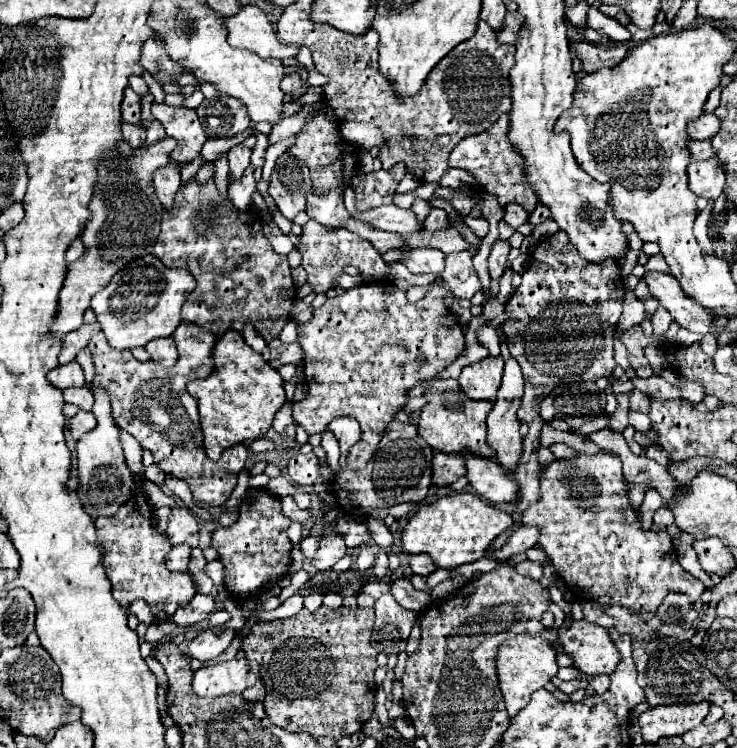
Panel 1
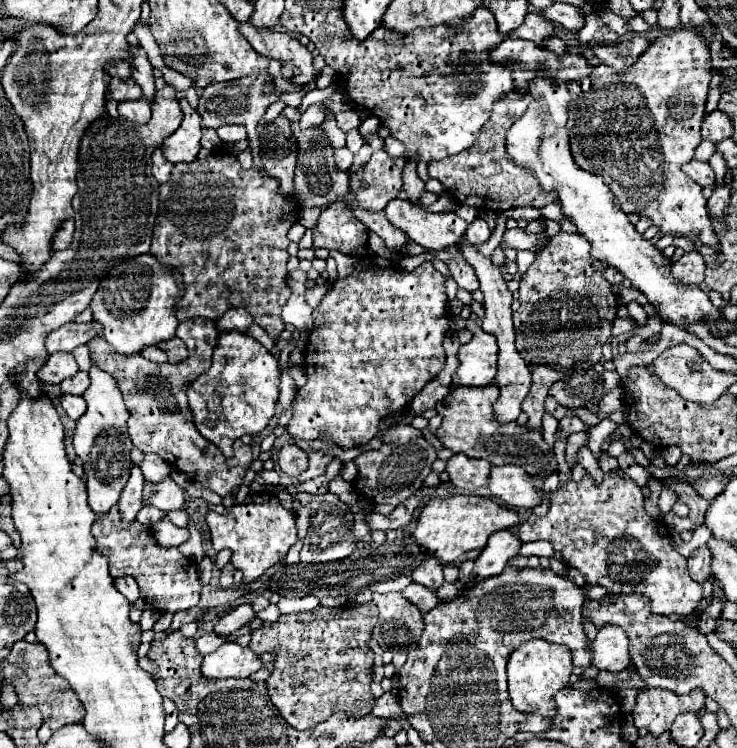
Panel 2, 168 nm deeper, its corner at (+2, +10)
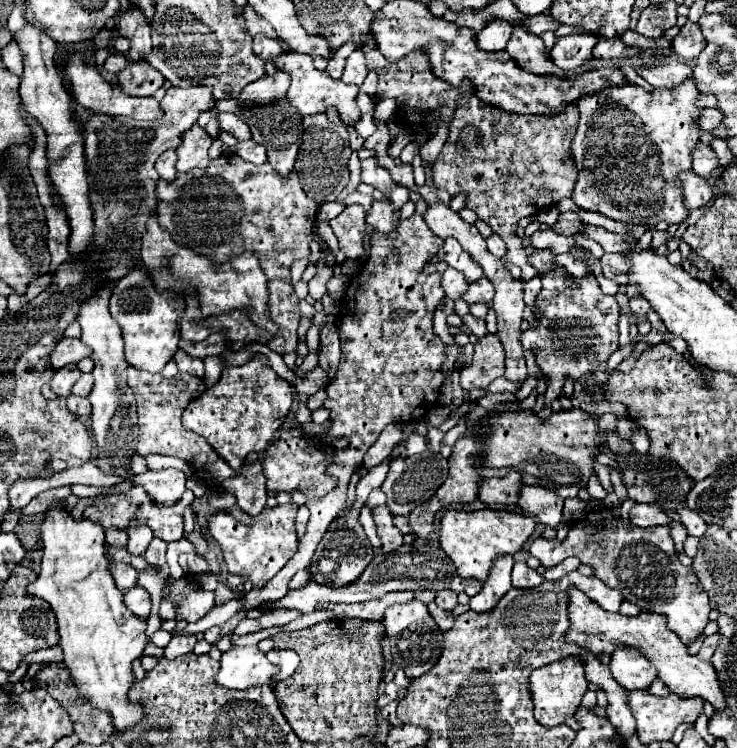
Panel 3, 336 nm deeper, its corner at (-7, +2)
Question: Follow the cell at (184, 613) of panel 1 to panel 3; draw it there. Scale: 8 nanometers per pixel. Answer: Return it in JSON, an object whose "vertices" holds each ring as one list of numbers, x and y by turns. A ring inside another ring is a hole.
{"vertices":[[172,635,172,641,164,647,164,657,174,659,180,655,186,655,194,649,196,637,194,635]]}

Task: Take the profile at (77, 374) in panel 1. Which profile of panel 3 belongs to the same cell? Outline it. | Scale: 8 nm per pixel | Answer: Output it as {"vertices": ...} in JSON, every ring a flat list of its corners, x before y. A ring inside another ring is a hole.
{"vertices":[[68,365,60,371,54,373,52,381,50,381,50,387,52,387,52,393,58,395,58,397,68,397,70,395,70,389,72,385,80,379,80,369,76,369,74,365]]}

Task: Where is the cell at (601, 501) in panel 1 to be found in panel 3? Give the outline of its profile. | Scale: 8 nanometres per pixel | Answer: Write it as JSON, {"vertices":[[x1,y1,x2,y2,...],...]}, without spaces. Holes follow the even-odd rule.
{"vertices":[[604,511,604,521,580,521,574,523,568,531,566,541,558,543,538,537,530,545,530,555,534,555,546,569,558,565,566,557,578,557,584,565,594,569,594,575,620,589,624,597,652,613,662,613,668,617,668,627,682,639,684,645,696,641,710,615,708,595,698,587,696,575,690,567,684,567,674,553,674,541,670,537,668,525,656,525,640,529,632,525,630,531,624,529,622,519,612,517,612,513]]}

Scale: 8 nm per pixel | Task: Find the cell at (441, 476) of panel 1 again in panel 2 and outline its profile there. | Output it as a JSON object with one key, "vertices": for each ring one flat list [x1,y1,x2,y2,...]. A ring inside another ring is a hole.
{"vertices":[[455,453,451,459,447,459,445,471,453,485,465,491,473,491,487,485,489,461,471,459,471,457,465,457,465,453]]}

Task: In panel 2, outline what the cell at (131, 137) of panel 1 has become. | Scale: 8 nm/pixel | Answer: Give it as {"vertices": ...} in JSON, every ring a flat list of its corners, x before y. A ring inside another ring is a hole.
{"vertices":[[143,97,139,101,123,101,119,103,119,115,137,125,143,125,147,119,151,119,151,105,147,105]]}

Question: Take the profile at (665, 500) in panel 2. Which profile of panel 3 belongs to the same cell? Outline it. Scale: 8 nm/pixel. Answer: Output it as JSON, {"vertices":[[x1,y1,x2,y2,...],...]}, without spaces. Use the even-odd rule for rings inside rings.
{"vertices":[[682,507,682,509,678,511,678,515,680,515,684,527,688,529,688,535,692,535,692,537,702,537,702,535,704,535,706,527,704,527,704,521,700,519,700,515,698,515,696,511,692,511,692,509,688,509,688,507]]}

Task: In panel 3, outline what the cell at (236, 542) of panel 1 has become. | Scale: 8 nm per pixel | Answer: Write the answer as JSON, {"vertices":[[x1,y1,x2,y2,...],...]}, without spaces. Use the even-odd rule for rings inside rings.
{"vertices":[[284,503,278,507,266,507,260,515,256,515,256,523,250,527,250,521,236,519,230,511,218,511,208,519,208,531,210,535,220,543,228,573,234,575,248,575,254,587,264,587,298,551,298,539,294,529,298,505,296,503]]}

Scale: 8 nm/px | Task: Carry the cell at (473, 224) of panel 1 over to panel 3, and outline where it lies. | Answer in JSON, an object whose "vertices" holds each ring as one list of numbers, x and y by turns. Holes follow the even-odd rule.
{"vertices":[[490,235,488,239,486,239,486,245,488,245,488,251,492,253,492,255,496,255,496,257,504,257,506,255,506,243,502,241,502,237,498,237,498,235]]}

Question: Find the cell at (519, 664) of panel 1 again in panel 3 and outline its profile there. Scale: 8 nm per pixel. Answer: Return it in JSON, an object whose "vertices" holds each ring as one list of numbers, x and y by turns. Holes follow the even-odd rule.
{"vertices":[[566,657,562,661,556,661,552,665,540,667,530,677,532,685,532,701,534,701,534,717,544,727,556,727,556,725,568,725,574,731,578,731,578,721,574,719,574,713,580,707,580,701,584,693,588,691,588,681,584,675,582,661,576,657]]}

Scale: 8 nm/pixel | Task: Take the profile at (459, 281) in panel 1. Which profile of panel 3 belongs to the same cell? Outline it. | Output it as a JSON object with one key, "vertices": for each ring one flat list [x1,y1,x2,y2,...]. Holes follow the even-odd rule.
{"vertices":[[482,277,480,281,476,281,476,283,472,283,470,287,468,287,468,291,462,295,462,299,466,301,466,303,490,303,492,301,492,297,494,297,494,285,486,279,486,277]]}

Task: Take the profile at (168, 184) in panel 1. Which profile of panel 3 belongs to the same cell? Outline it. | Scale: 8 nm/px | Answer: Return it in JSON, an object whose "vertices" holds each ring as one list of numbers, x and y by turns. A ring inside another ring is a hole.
{"vertices":[[168,149,164,151,158,159,156,159,156,171,160,177,164,177,166,181,172,181,176,177,176,151]]}

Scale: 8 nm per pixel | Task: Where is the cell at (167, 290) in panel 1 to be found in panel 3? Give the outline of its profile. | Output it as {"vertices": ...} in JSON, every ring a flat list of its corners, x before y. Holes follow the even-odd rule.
{"vertices":[[132,269,128,275,116,281,110,297,110,313,122,327,122,337,126,343,126,359,132,367,150,373,164,369,164,365,178,351,182,311,184,307,176,303,172,291,164,293,156,291,146,269]]}

